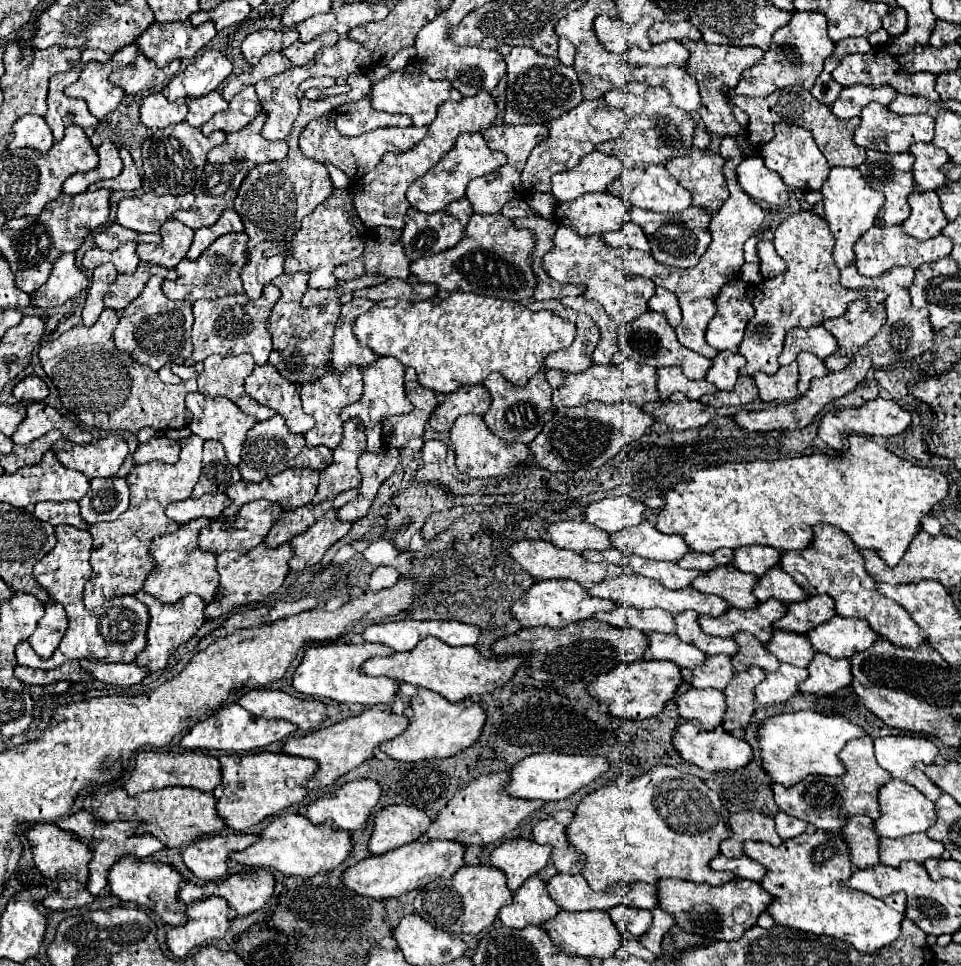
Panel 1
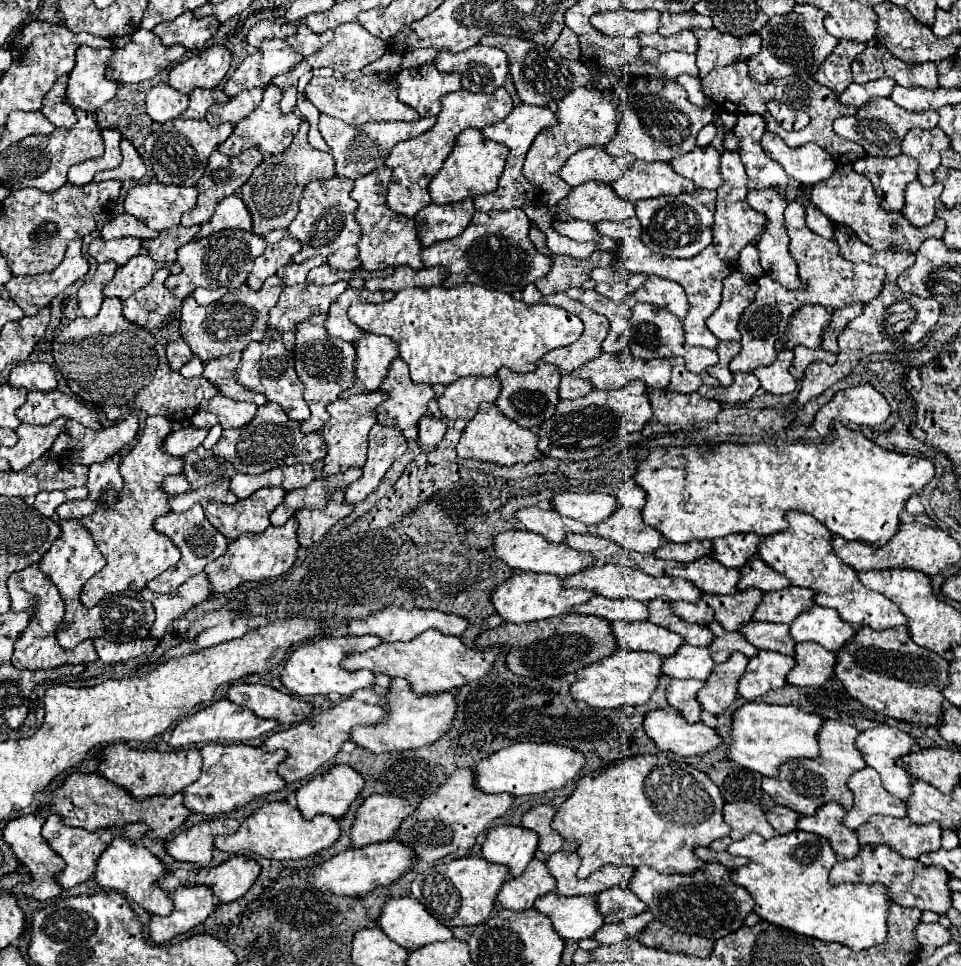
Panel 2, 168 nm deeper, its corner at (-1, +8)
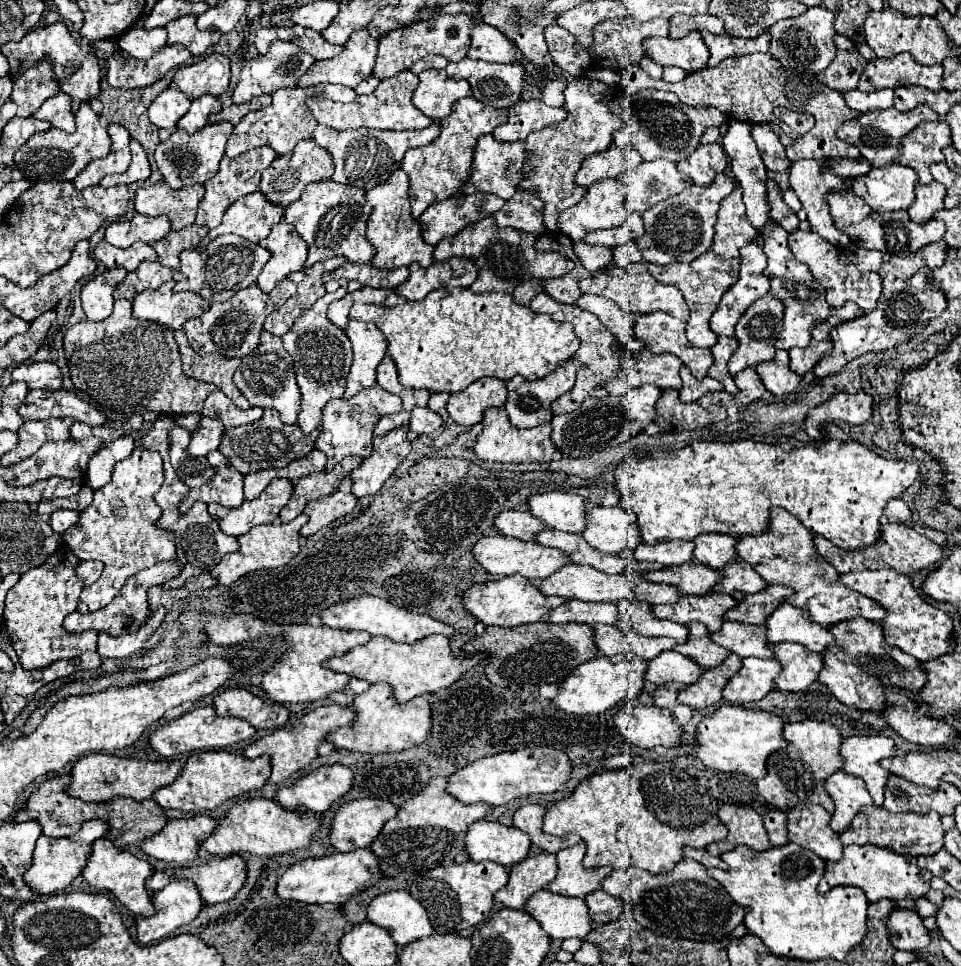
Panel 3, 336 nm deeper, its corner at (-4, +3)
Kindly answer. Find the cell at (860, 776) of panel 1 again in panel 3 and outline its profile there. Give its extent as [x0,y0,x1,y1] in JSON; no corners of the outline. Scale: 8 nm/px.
[757,719,843,813]

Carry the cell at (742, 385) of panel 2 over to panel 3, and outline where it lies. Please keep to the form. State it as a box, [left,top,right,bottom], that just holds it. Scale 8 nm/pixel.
[699,369,765,407]

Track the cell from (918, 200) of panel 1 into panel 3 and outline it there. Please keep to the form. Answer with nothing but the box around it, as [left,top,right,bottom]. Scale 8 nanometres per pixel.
[907,181,945,225]

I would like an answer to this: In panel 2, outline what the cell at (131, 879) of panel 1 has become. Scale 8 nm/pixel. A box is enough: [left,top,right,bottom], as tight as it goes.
[94,836,172,916]

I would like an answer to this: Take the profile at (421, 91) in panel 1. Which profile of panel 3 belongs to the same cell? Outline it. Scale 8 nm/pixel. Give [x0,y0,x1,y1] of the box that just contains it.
[413,69,471,123]

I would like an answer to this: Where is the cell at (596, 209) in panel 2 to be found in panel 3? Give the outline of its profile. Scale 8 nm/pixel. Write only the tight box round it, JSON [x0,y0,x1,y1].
[559,179,627,241]

